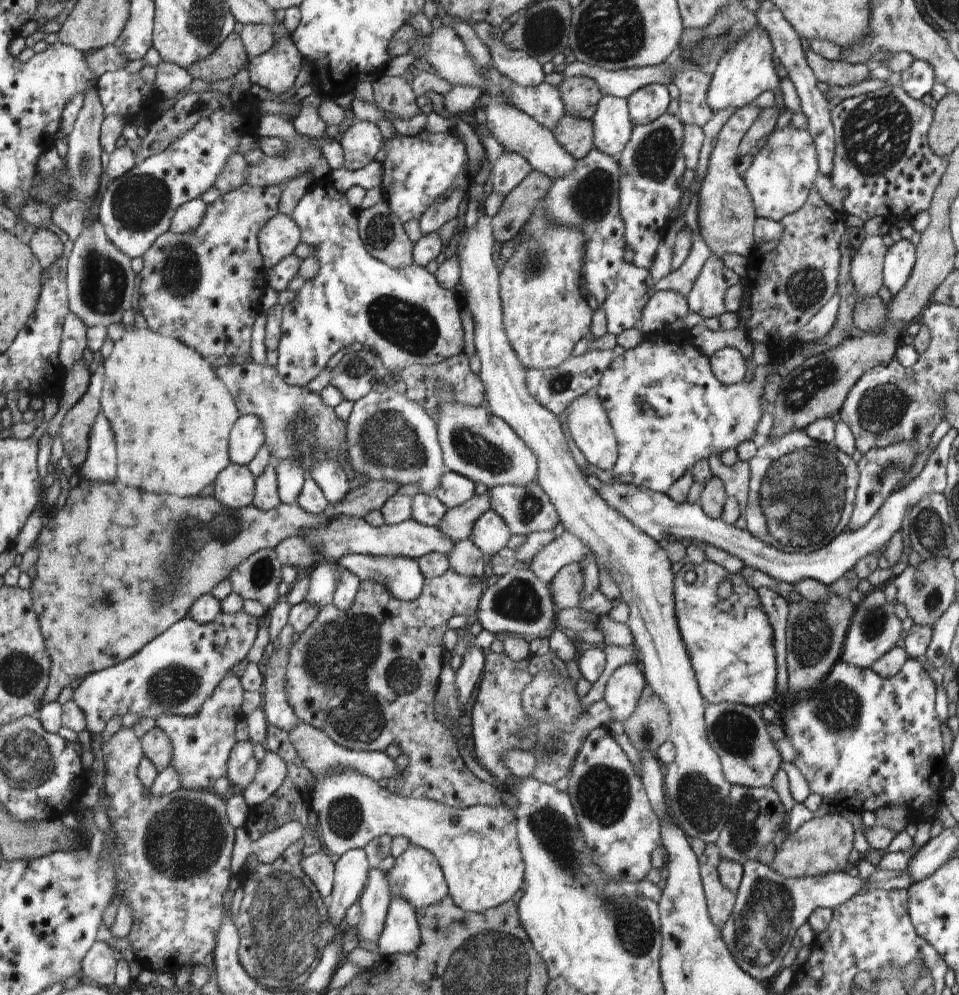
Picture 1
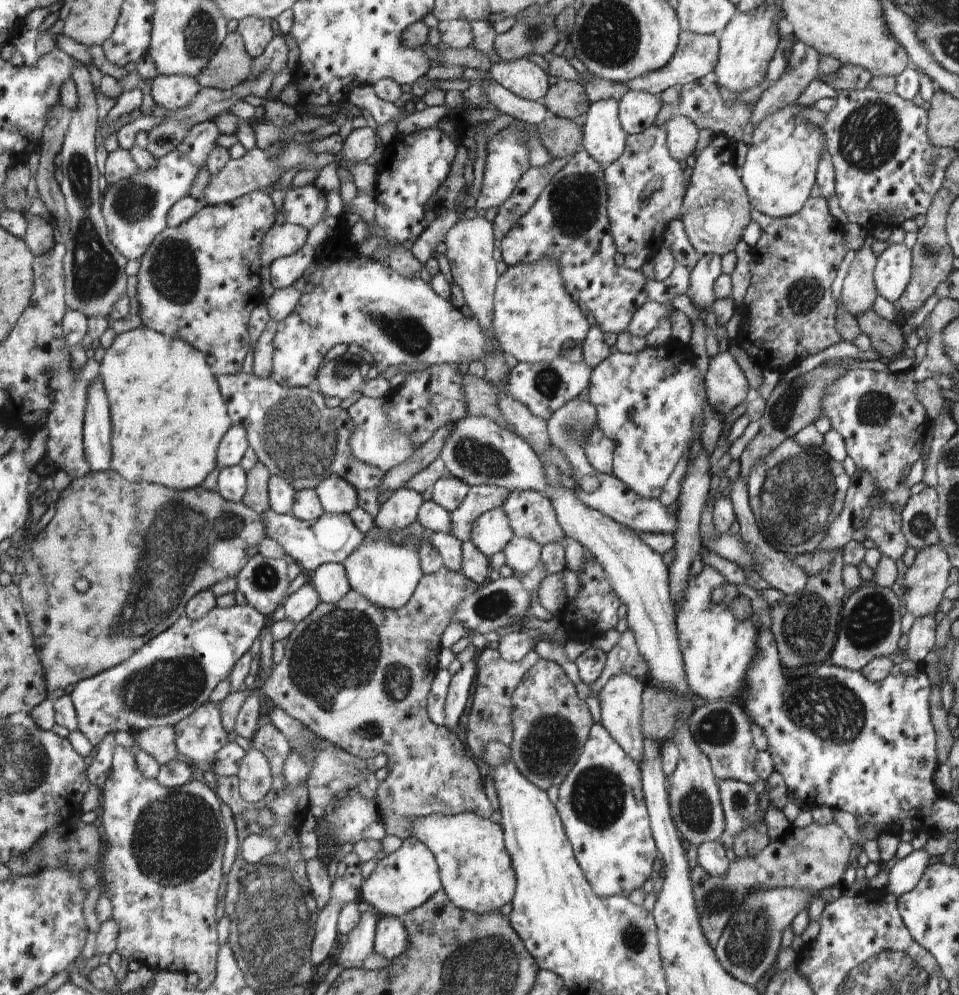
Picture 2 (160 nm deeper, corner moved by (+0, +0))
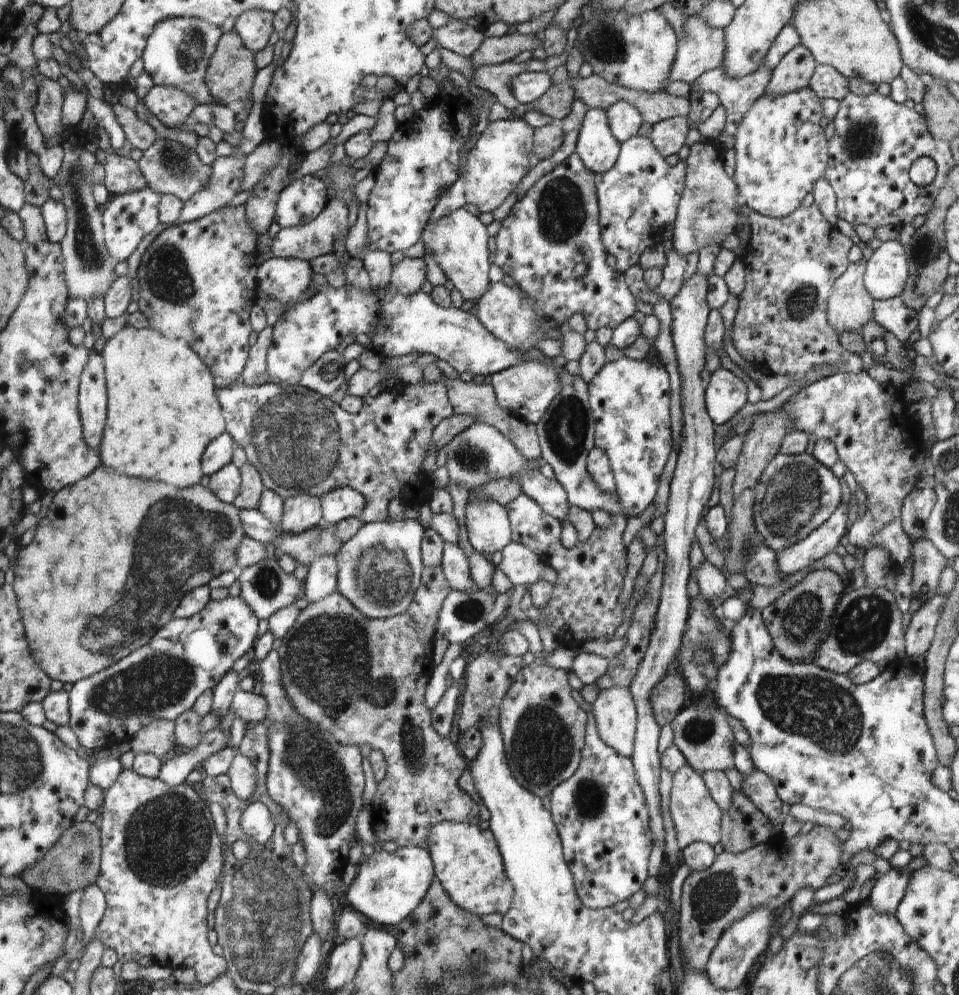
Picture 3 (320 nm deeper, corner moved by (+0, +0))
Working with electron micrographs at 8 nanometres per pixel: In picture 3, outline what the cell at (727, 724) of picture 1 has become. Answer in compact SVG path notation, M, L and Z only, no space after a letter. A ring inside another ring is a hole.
M690 704L676 715L671 724L674 732L673 745L684 755L686 762L697 772L724 771L733 768L733 744L736 742L732 728L726 722L728 714L724 709L715 706L709 709L705 705Z

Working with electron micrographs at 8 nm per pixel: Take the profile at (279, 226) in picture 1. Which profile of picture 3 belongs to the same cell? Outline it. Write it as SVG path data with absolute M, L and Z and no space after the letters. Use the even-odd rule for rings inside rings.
M336 197L331 198L327 202L327 206L320 211L318 218L312 220L308 224L296 225L293 227L281 227L276 237L272 239L272 254L274 257L284 257L293 259L302 259L310 261L316 256L332 253L332 244L330 244L330 234L332 236L342 236L342 228L348 224L346 222L348 216L348 208L346 202Z

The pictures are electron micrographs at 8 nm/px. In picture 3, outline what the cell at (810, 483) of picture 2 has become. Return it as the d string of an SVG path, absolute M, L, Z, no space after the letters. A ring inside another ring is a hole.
M778 453L763 470L757 484L756 500L753 506L753 519L756 530L763 536L763 542L775 553L805 539L818 528L842 502L840 482L829 468L820 464L812 455L785 455Z

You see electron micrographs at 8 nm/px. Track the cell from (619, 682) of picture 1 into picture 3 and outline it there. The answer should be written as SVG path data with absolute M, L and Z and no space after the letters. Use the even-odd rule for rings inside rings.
M612 687L600 691L593 702L596 728L604 744L616 749L620 756L634 754L638 709L629 687Z

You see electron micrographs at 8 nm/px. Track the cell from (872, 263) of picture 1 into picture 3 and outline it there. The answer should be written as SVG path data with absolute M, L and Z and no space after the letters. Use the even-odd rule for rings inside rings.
M862 260L857 263L849 263L846 272L843 272L834 282L830 296L827 300L827 321L828 324L837 332L852 331L861 333L864 325L873 318L873 301L869 292L864 286L865 264Z

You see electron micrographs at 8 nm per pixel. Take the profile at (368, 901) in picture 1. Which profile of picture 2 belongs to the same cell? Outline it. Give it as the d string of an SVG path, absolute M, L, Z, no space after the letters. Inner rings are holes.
M372 912L361 914L359 926L347 934L348 940L342 946L337 964L344 969L362 966L362 962L375 952L375 930L378 922Z

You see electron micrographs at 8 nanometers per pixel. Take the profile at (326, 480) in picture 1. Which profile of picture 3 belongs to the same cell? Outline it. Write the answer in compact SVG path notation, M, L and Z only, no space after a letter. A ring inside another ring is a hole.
M340 487L327 492L322 498L323 518L326 523L335 525L340 521L360 518L367 500L350 487Z

